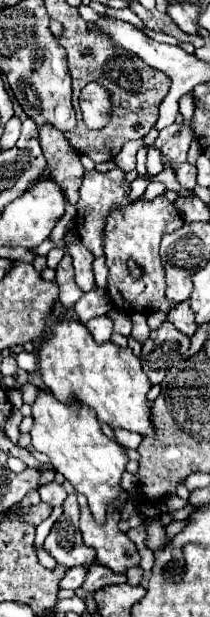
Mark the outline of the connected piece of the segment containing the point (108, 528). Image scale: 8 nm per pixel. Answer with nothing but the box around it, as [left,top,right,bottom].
[80,506,140,574]

